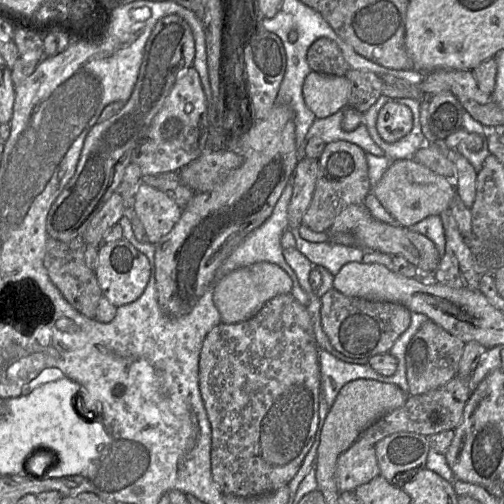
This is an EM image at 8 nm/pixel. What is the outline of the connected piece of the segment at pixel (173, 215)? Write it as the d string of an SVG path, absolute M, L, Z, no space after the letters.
M141 182L136 190L134 212L144 226L148 241L155 245L173 229L182 209L163 191Z

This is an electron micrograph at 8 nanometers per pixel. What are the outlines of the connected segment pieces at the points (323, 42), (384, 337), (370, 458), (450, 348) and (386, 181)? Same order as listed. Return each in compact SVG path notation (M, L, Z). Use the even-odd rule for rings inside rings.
M319 38L307 51L307 62L313 72L346 76L351 69L337 43L329 38Z
M335 288L320 300L321 326L331 345L358 364L367 364L373 356L389 353L411 322L411 311L399 303L349 297Z
M355 441L339 458L336 482L340 492L351 491L380 475L375 446Z
M432 320L425 322L410 340L405 352L409 394L412 396L427 393L458 375L465 344Z
M414 159L393 161L371 192L384 208L397 220L399 225L410 227L431 215L440 215L450 208L456 188L441 176Z

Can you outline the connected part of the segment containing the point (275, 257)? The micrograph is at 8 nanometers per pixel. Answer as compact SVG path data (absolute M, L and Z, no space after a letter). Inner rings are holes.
M295 171L291 174L291 177L277 201L271 215L268 219L258 228L248 234L245 239L239 244L239 246L229 255L229 257L218 267L214 277L214 283L221 280L234 270L258 263L258 262L270 262L281 267L292 279L293 285L291 294L302 304L307 305L309 298L302 290L298 278L289 264L286 262L283 255L283 248L281 245L281 237L283 233L289 229L288 219L288 206L293 194Z

